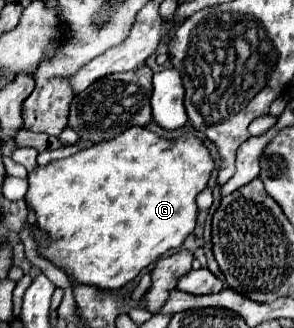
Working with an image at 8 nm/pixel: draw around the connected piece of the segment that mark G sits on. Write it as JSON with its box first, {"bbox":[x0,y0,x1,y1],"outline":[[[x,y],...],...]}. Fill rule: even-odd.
{"bbox":[26,127,216,289],"outline":[[[134,127],[134,129],[126,129],[126,133],[120,133],[114,141],[102,141],[98,145],[92,145],[88,149],[82,149],[66,159],[58,159],[48,163],[46,167],[38,167],[36,171],[28,173],[28,193],[26,193],[26,201],[32,205],[32,209],[36,211],[36,223],[42,231],[48,233],[50,237],[50,245],[46,249],[38,249],[40,255],[48,257],[54,265],[58,265],[60,269],[66,271],[66,275],[76,277],[76,281],[84,283],[84,285],[96,285],[100,289],[120,289],[124,287],[128,281],[132,281],[142,269],[146,269],[148,265],[152,265],[154,261],[158,261],[162,255],[166,255],[170,249],[178,249],[184,239],[194,231],[196,225],[196,195],[200,191],[206,189],[212,171],[216,169],[216,161],[210,153],[210,149],[206,147],[206,143],[202,139],[198,139],[194,133],[184,131],[178,139],[164,139],[160,135],[156,135],[154,131],[146,129],[146,127]]]}

